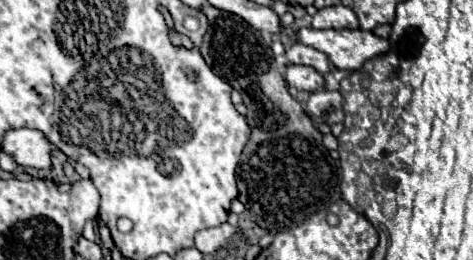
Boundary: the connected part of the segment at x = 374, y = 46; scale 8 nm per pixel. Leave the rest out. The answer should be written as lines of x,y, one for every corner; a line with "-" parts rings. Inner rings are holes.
299,29
297,39
303,45
315,47
317,51
325,53
327,59
337,67
345,71
355,71
359,69
367,59
387,53
389,51
389,41
377,37
371,31
349,31
349,29
329,29
329,31
319,31
319,29

